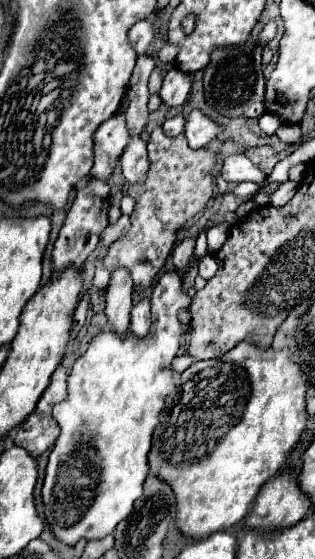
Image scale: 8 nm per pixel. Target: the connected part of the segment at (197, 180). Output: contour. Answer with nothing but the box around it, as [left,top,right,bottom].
[104,128,218,292]

